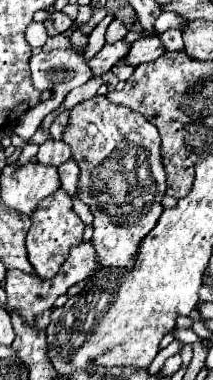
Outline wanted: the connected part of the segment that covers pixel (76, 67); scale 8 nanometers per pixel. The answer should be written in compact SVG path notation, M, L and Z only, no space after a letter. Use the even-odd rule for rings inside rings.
M78 50L40 52L30 58L30 70L34 88L52 94L50 100L44 102L42 116L56 110L72 88L78 88L92 78L90 66Z

